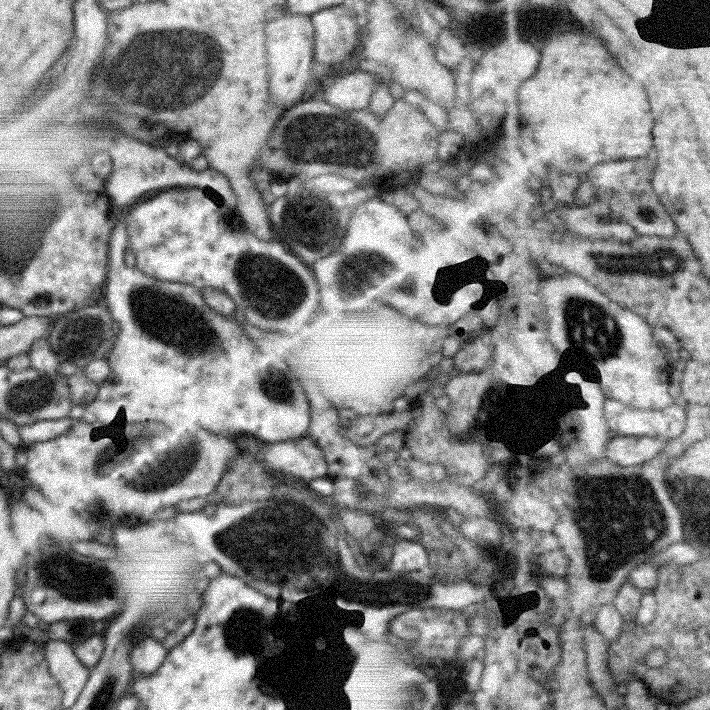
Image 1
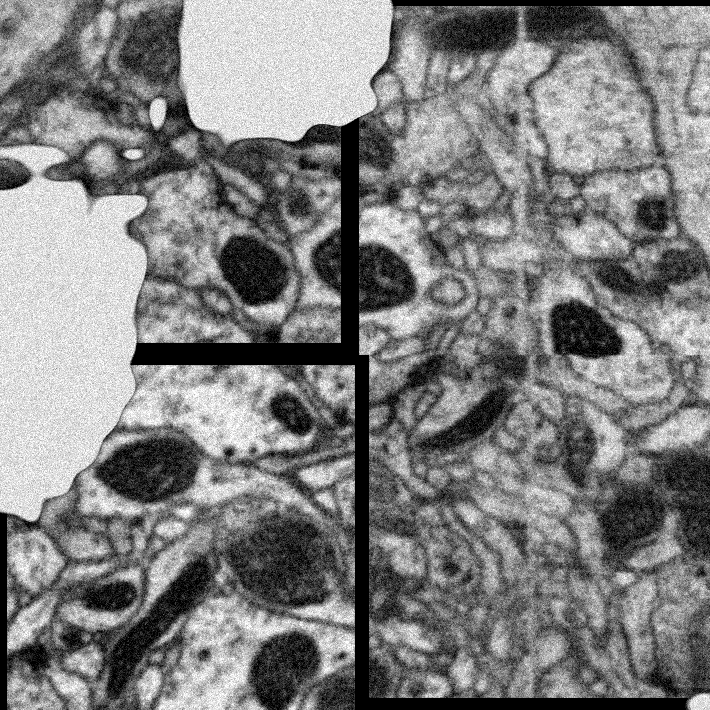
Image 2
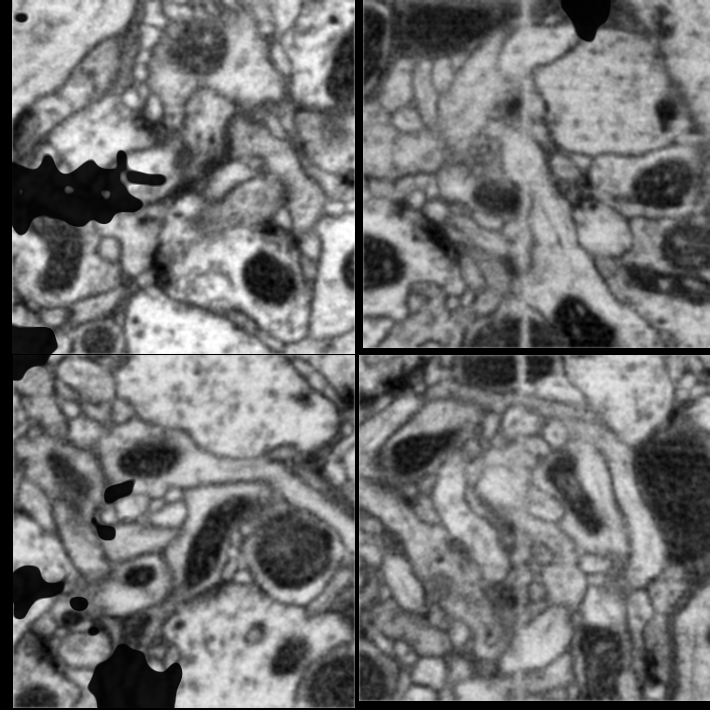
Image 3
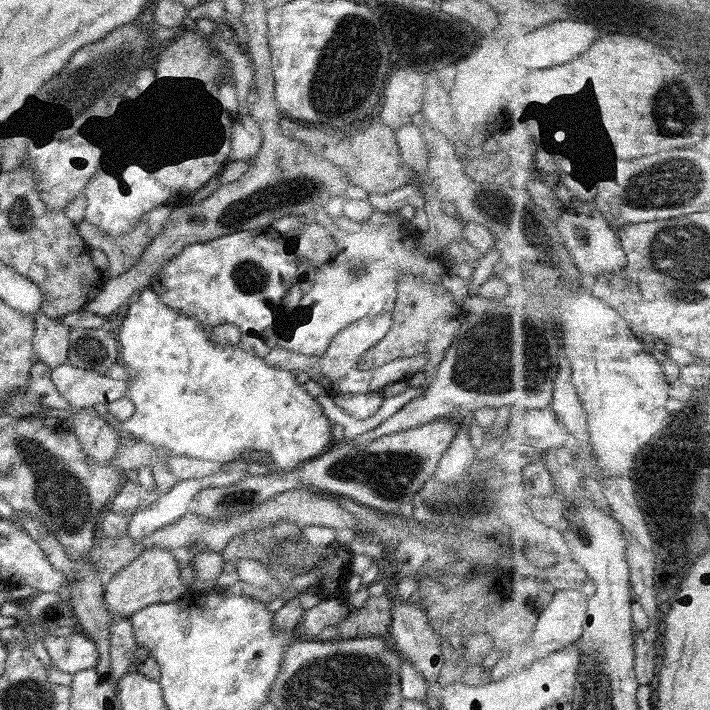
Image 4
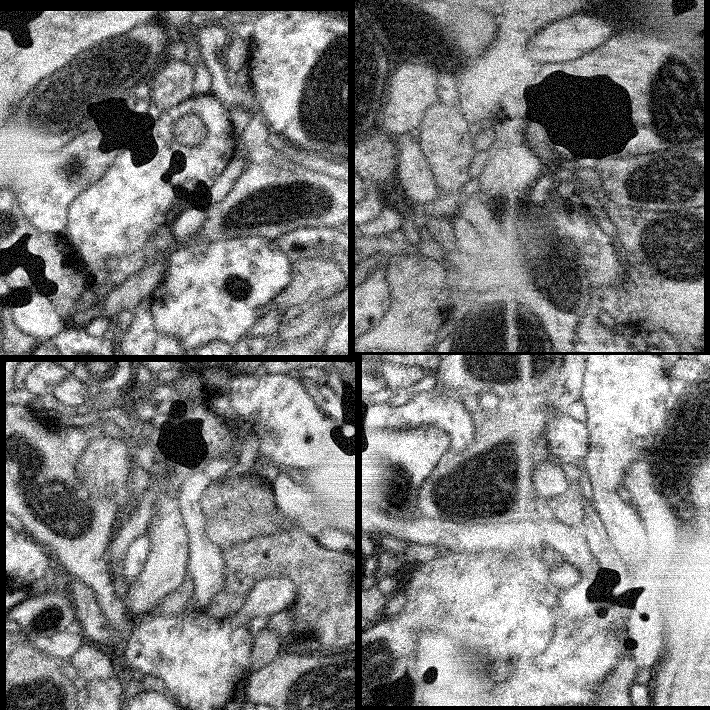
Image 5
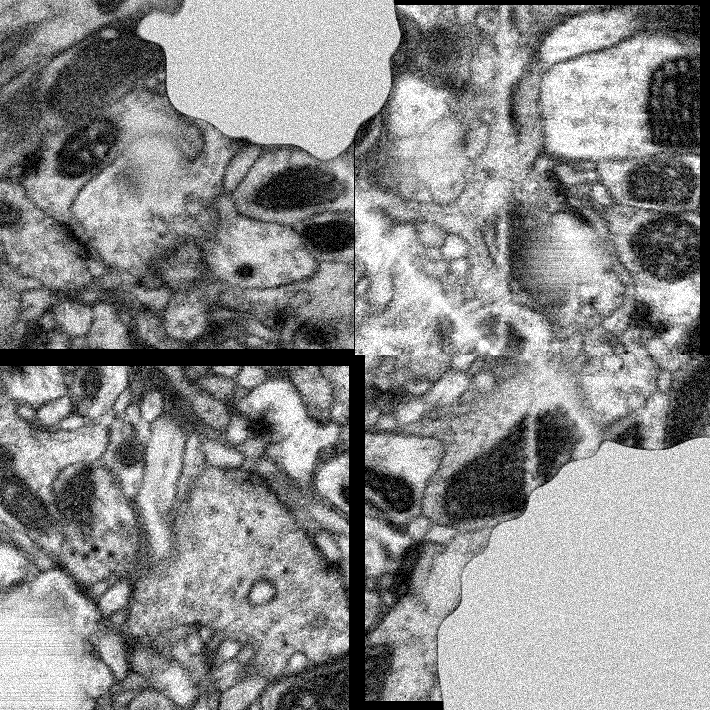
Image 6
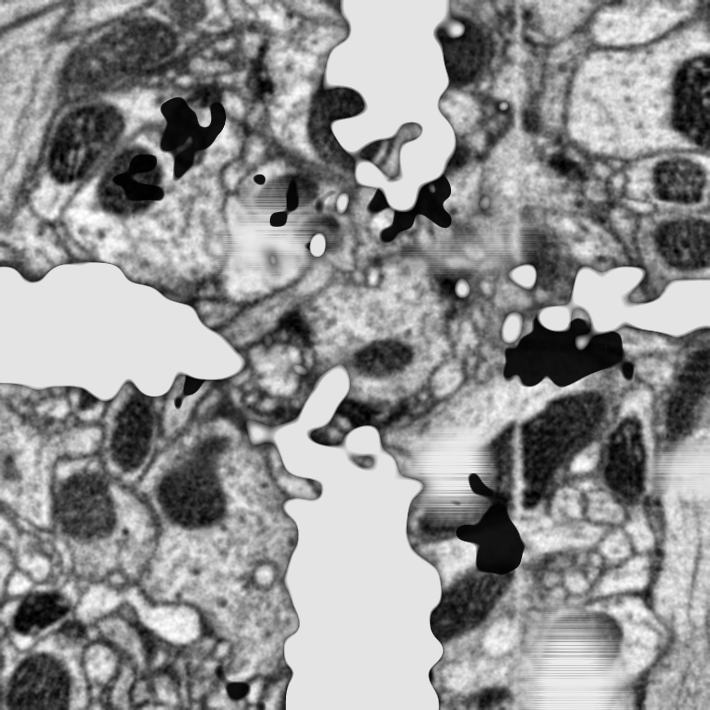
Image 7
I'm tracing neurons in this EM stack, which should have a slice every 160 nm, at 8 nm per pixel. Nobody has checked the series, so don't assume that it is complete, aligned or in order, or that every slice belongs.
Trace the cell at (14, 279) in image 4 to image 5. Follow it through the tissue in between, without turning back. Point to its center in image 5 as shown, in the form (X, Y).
(32, 314)

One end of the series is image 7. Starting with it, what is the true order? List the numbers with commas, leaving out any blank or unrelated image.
7, 6, 5, 4, 3, 2, 1

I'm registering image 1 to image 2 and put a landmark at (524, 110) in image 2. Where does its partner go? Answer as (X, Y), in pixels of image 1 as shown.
(514, 109)

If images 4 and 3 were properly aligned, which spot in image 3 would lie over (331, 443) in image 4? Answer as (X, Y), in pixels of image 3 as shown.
(343, 440)

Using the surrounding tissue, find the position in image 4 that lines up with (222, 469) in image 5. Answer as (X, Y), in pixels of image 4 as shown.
(216, 463)

